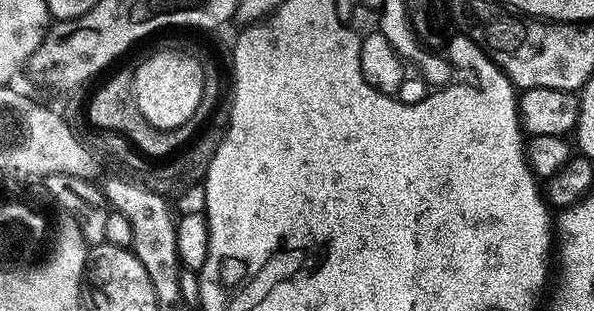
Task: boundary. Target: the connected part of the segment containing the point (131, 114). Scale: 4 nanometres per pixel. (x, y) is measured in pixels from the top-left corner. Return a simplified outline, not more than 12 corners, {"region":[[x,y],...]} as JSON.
{"region":[[133,69],[110,72],[89,101],[93,129],[149,157],[180,150],[184,128],[160,129],[139,111]]}

